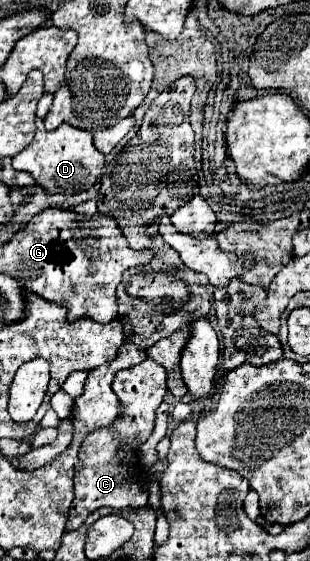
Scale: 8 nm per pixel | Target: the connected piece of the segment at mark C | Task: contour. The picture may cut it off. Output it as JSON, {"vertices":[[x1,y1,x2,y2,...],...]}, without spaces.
{"vertices":[[147,359,135,367,119,371,113,379,113,391,121,401,123,413,115,419,113,425,109,425,107,429,95,429,85,437,85,443,81,443,79,461,75,465,75,499,69,509,65,527,67,531,79,529,85,519,101,507,127,509,147,505,147,475,137,461,133,461,133,467,123,467,119,445,129,445,137,451,137,447,149,439,155,427,155,411,167,393,167,375,159,363]]}

